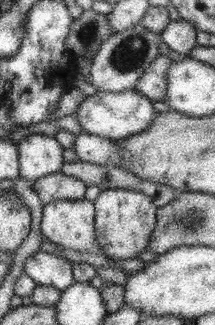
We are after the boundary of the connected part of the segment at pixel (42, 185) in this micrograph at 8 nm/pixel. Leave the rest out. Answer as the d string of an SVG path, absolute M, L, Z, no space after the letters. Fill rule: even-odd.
M55 172L35 180L33 189L37 192L41 203L67 199L82 200L85 198L87 185L76 177Z

